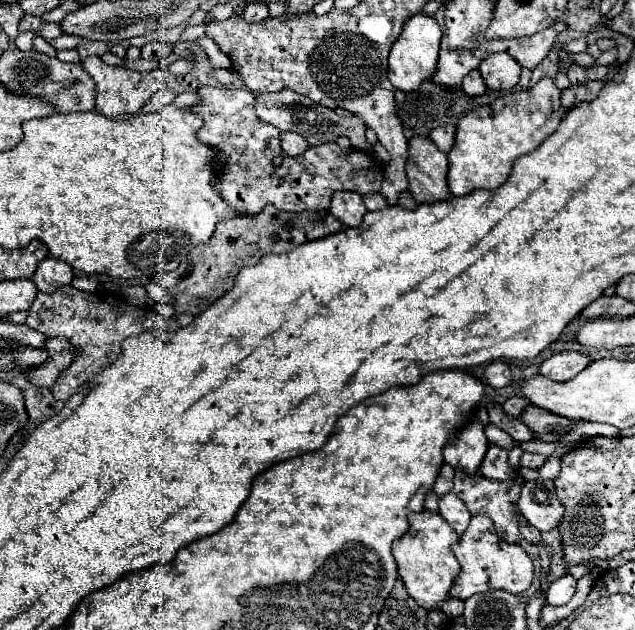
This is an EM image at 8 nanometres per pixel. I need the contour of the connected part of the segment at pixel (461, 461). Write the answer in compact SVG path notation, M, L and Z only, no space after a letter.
M473 419L473 423L467 425L461 433L457 433L457 439L445 447L443 457L445 457L445 463L451 465L453 469L473 475L481 467L487 447L489 447L489 441L483 433L483 427L479 425L479 421Z

